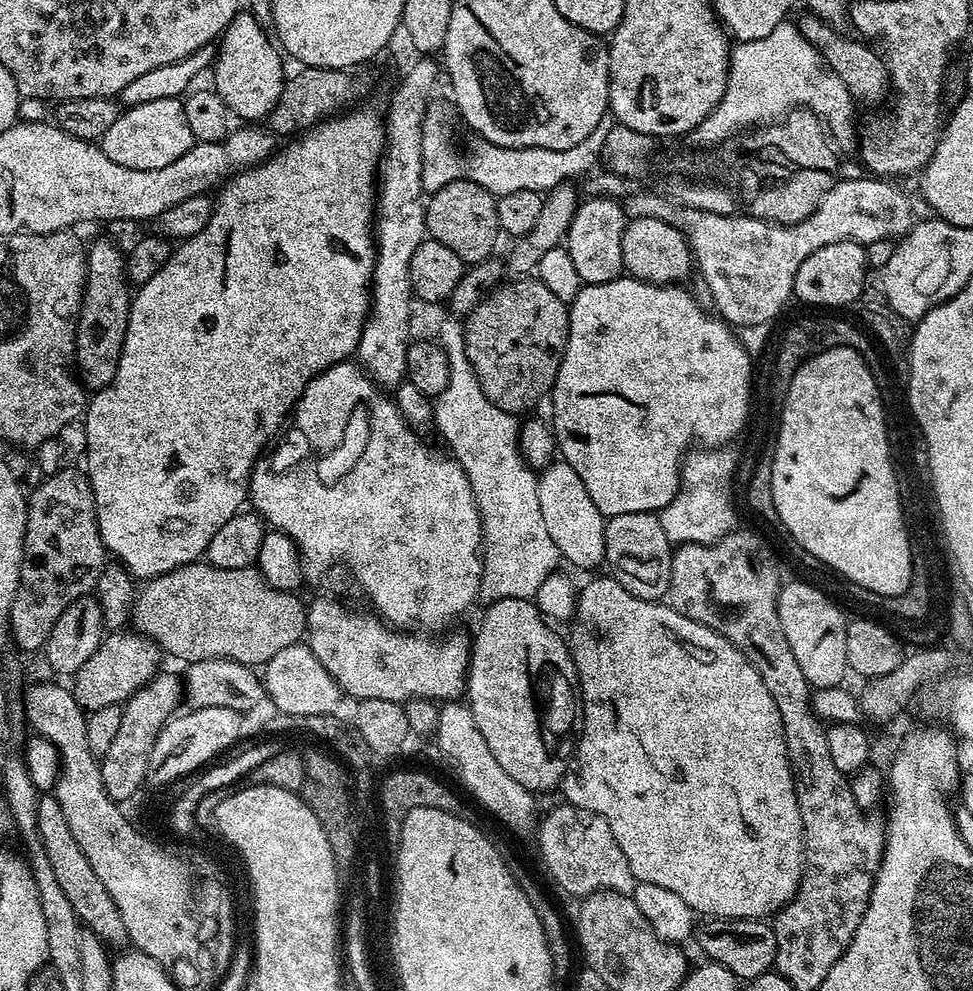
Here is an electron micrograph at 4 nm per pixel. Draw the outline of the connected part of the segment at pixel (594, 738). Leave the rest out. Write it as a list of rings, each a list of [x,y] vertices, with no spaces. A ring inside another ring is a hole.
[[[603,575],[598,577],[597,580],[590,581],[584,589],[582,587],[579,589],[576,597],[575,613],[570,620],[572,633],[567,633],[566,636],[568,651],[572,653],[572,661],[580,679],[580,703],[584,705],[584,727],[578,733],[578,743],[574,753],[574,767],[565,775],[562,781],[562,789],[564,788],[563,799],[569,804],[584,810],[590,810],[594,814],[606,818],[606,822],[618,842],[618,846],[622,846],[622,854],[626,854],[626,862],[630,862],[634,878],[642,883],[654,883],[657,886],[662,886],[663,889],[674,891],[679,898],[682,898],[683,902],[686,902],[688,907],[692,908],[693,913],[700,916],[702,914],[704,918],[718,920],[764,920],[765,918],[775,917],[780,909],[791,902],[800,885],[802,870],[804,869],[804,827],[802,826],[802,814],[798,810],[798,798],[794,790],[790,758],[786,750],[782,714],[778,714],[778,706],[774,706],[774,698],[770,694],[770,690],[766,690],[766,682],[762,682],[762,678],[753,664],[729,640],[722,638],[722,634],[710,630],[710,626],[702,626],[702,622],[694,622],[690,618],[678,614],[678,610],[674,610],[672,605],[667,602],[638,598],[634,594],[630,594],[630,590],[623,588],[617,580],[612,579],[611,575]]]

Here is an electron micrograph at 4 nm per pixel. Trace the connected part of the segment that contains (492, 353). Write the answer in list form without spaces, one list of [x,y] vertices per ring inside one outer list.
[[[512,278],[509,284],[501,283],[474,310],[469,312],[464,324],[464,344],[462,350],[474,368],[474,374],[490,402],[502,410],[513,414],[528,412],[540,399],[551,393],[558,366],[564,357],[568,341],[569,305],[546,290],[542,282],[535,278]]]

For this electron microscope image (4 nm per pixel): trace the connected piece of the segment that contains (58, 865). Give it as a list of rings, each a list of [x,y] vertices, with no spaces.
[[[44,794],[39,799],[38,834],[42,834],[42,846],[46,848],[46,858],[50,858],[50,866],[58,877],[58,886],[62,886],[62,894],[66,894],[70,906],[74,906],[74,914],[78,914],[81,925],[87,931],[94,933],[105,945],[113,949],[116,947],[116,950],[123,949],[129,939],[126,922],[122,922],[122,914],[118,914],[114,898],[106,894],[106,886],[102,886],[98,874],[90,870],[90,862],[86,862],[86,854],[82,854],[82,846],[74,842],[74,834],[70,834],[70,826],[66,823],[66,814],[62,814],[62,806],[58,806],[55,795]]]

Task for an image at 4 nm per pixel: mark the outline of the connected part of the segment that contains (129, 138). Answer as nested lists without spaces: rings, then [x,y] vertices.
[[[162,98],[158,102],[142,102],[142,106],[124,108],[114,126],[106,130],[102,147],[106,158],[114,158],[118,166],[130,166],[130,170],[162,170],[162,166],[170,166],[174,158],[182,158],[193,143],[183,103],[179,99]]]

